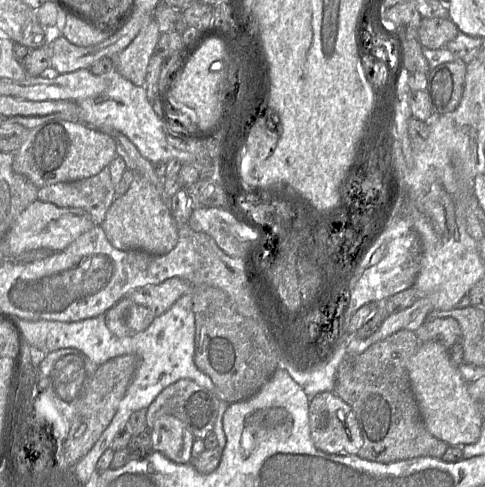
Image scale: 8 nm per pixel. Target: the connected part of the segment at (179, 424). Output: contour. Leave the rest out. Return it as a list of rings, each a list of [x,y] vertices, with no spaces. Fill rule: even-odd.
[[[172,415],[159,417],[153,425],[150,435],[153,450],[178,464],[191,462],[195,437],[186,424],[177,417]]]

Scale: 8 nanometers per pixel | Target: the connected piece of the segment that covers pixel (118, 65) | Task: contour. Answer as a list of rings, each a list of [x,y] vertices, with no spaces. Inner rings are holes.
[[[152,13],[152,20],[123,51],[113,57],[115,71],[133,84],[144,87],[148,66],[160,35]]]

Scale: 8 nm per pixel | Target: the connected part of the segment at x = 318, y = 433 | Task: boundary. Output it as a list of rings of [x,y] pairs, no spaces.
[[[322,392],[309,401],[311,438],[315,447],[327,454],[356,455],[363,445],[358,420],[352,408],[334,392]]]

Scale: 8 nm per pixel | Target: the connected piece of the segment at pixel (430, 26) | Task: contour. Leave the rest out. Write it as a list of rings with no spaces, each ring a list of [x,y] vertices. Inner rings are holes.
[[[422,18],[417,39],[423,47],[439,49],[445,47],[460,33],[449,18]]]

